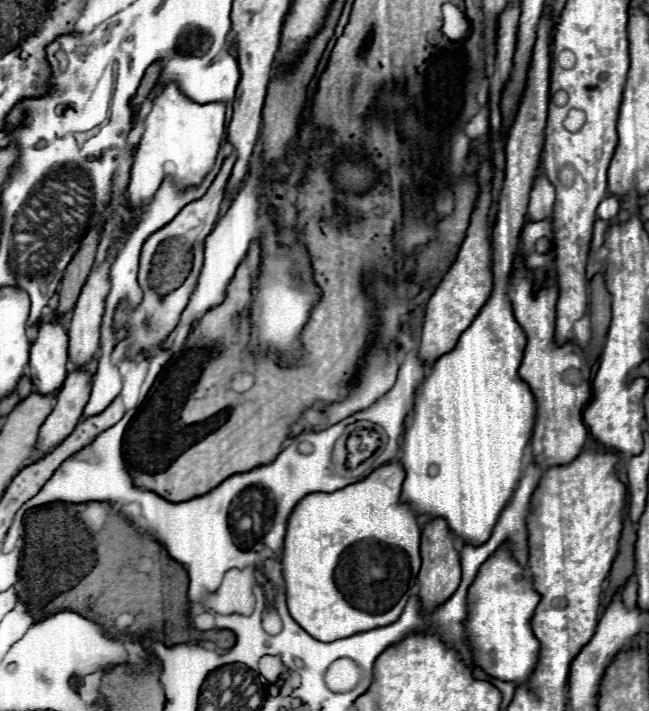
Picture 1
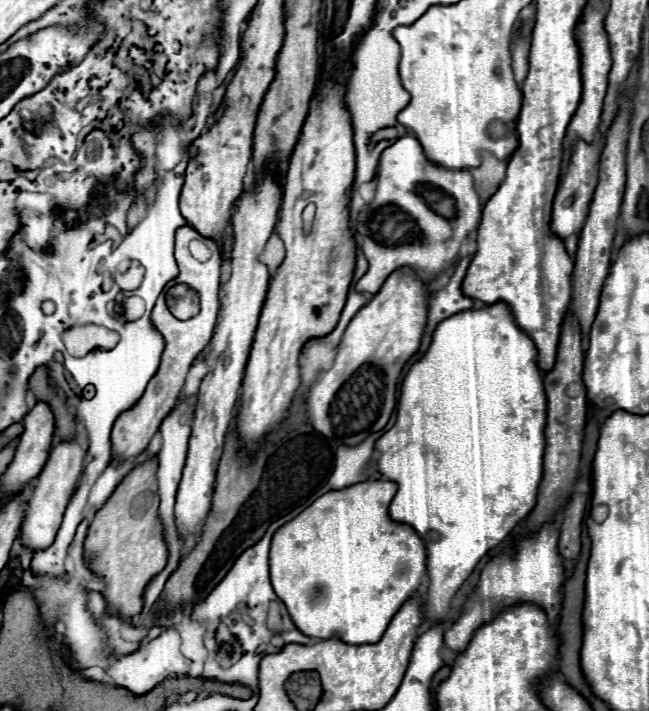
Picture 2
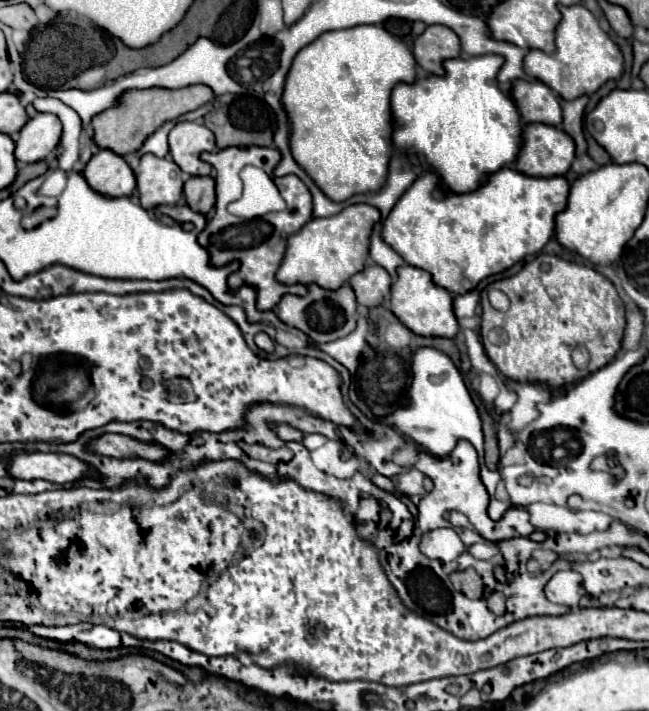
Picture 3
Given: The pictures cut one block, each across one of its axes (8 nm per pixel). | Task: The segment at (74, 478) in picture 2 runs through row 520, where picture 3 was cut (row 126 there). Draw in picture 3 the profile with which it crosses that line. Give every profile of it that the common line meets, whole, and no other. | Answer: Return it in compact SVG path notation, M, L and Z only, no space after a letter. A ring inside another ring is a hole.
M36 114L20 130L14 156L22 162L40 162L46 160L52 150L58 146L62 134L62 124L54 114Z

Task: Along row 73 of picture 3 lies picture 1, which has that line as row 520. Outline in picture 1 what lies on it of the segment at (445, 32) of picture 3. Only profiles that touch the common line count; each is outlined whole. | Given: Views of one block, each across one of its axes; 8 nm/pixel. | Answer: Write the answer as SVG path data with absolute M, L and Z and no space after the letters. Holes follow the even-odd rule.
M428 520L424 530L422 530L422 544L420 544L420 554L422 554L422 568L418 574L420 582L420 600L424 610L432 610L444 600L448 600L454 590L460 584L460 554L454 546L454 536L452 530L444 524L444 520Z

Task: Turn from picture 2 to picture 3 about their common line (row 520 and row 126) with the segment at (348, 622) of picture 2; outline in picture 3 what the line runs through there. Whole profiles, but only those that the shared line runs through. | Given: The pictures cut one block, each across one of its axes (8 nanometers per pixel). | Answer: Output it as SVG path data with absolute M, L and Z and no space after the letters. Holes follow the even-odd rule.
M376 24L324 32L296 54L282 94L282 104L290 122L290 152L330 200L344 202L354 194L376 192L384 186L388 162L394 150L390 94L396 84L412 84L414 80L416 60L412 52L400 38Z

